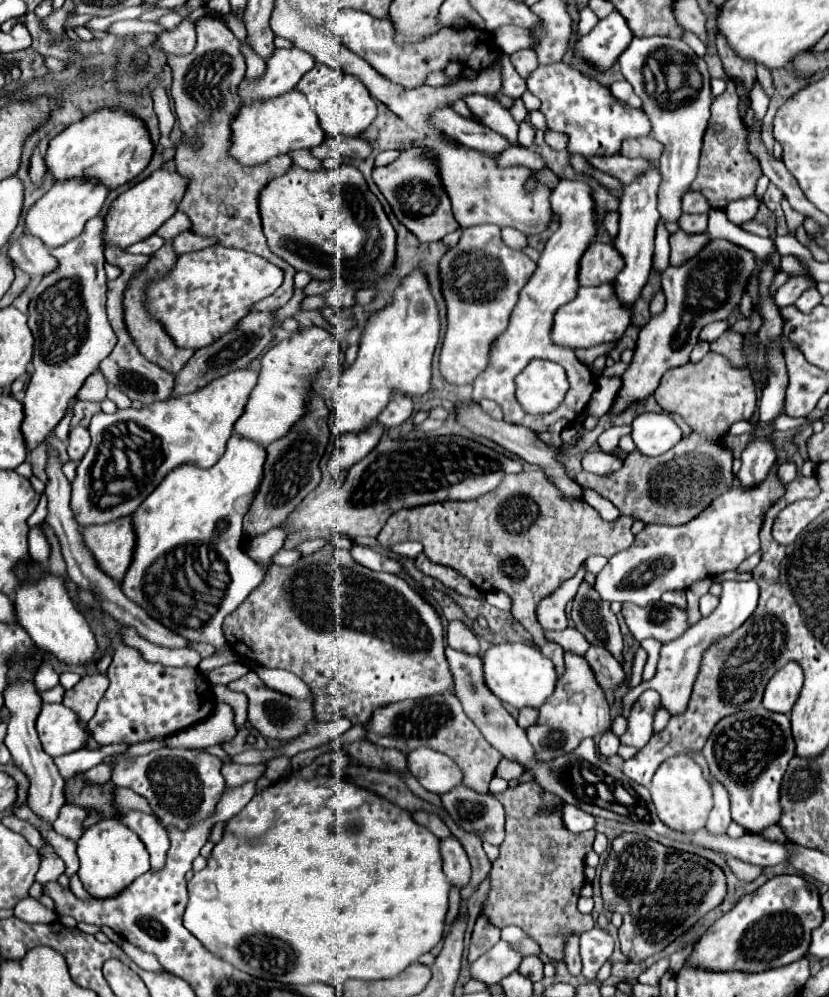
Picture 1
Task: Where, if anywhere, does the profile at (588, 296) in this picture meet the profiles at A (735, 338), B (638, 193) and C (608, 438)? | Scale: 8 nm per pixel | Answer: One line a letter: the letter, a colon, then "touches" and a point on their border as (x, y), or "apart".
A: apart
B: touches (619, 298)
C: apart

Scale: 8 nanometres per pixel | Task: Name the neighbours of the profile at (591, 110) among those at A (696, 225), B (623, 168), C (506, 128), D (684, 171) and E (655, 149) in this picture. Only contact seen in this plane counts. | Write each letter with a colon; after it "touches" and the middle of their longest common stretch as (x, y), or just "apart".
A: apart
B: touches (603, 155)
C: apart
D: touches (648, 119)
E: touches (631, 137)

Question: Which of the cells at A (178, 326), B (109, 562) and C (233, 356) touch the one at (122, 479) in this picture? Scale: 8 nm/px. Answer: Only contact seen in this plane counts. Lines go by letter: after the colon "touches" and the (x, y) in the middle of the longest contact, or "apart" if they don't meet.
A: apart
B: touches (106, 522)
C: touches (209, 383)

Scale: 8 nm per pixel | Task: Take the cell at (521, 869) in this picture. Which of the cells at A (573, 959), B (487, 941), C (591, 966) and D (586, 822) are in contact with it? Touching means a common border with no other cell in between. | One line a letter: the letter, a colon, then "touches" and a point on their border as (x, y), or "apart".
A: touches (564, 942)
B: touches (490, 922)
C: touches (587, 930)
D: touches (569, 829)

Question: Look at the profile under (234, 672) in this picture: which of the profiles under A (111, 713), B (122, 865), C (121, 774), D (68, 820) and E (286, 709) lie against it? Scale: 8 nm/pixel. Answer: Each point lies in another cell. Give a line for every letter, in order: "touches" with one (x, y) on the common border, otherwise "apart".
A: touches (205, 678)
B: apart
C: apart
D: apart
E: touches (239, 678)

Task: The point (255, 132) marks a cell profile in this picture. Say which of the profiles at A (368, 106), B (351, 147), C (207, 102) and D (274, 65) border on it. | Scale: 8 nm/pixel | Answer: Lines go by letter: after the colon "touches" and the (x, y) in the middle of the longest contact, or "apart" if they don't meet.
A: touches (319, 123)
B: touches (319, 144)
C: touches (239, 161)
D: touches (269, 97)

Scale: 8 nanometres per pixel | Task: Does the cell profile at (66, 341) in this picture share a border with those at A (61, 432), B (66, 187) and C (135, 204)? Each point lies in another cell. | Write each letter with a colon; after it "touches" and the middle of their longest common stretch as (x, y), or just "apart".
A: touches (61, 419)
B: touches (77, 235)
C: touches (103, 231)

